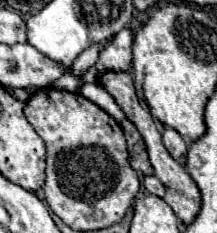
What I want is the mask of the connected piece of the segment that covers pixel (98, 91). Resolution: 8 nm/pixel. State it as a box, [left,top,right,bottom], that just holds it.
[80,85,124,123]

